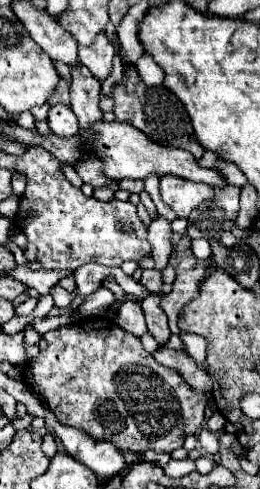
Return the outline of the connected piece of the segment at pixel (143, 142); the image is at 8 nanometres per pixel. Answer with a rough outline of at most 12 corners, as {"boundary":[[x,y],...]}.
{"boundary":[[99,123],[95,151],[111,179],[155,173],[225,187],[187,151],[127,123]]}

